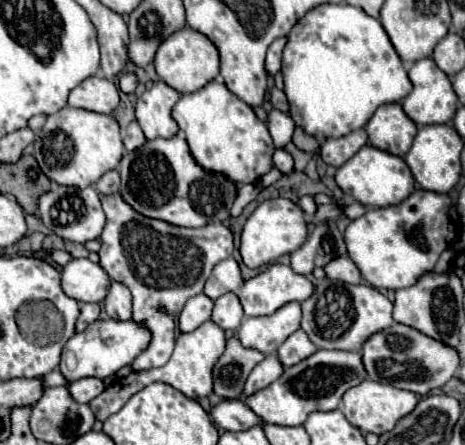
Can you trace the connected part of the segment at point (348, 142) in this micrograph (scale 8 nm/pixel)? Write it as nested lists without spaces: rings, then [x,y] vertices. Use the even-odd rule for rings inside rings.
[[[359,129],[359,131],[353,131],[345,137],[339,137],[339,139],[327,139],[323,145],[321,145],[321,159],[327,163],[327,165],[333,165],[333,167],[341,167],[349,157],[353,157],[363,145],[367,143],[367,133],[365,129]]]

